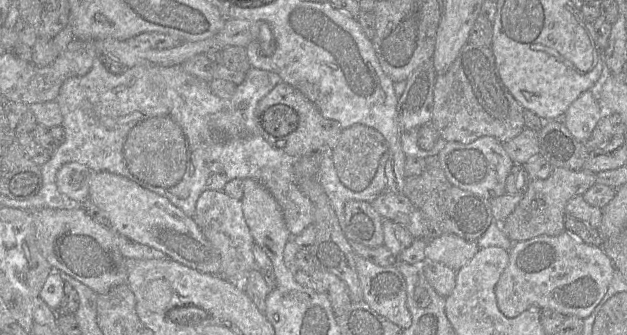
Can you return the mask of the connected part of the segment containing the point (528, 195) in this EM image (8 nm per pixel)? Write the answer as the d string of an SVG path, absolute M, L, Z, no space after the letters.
M554 168L546 179L530 180L515 210L500 223L512 242L526 241L537 236L557 236L566 230L565 208L574 196L583 195L597 182L596 174L585 169Z

